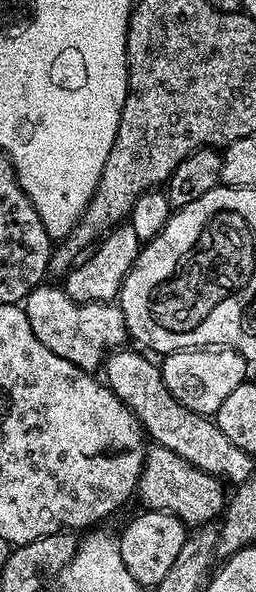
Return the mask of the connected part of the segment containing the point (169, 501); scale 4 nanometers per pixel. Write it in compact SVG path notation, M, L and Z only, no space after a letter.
M160 447L146 452L141 477L137 480L137 493L146 510L160 509L162 513L175 515L189 527L205 527L222 516L227 504L227 489L225 493L224 488L221 478L199 471L199 467L187 463L187 459L175 455L175 451Z

